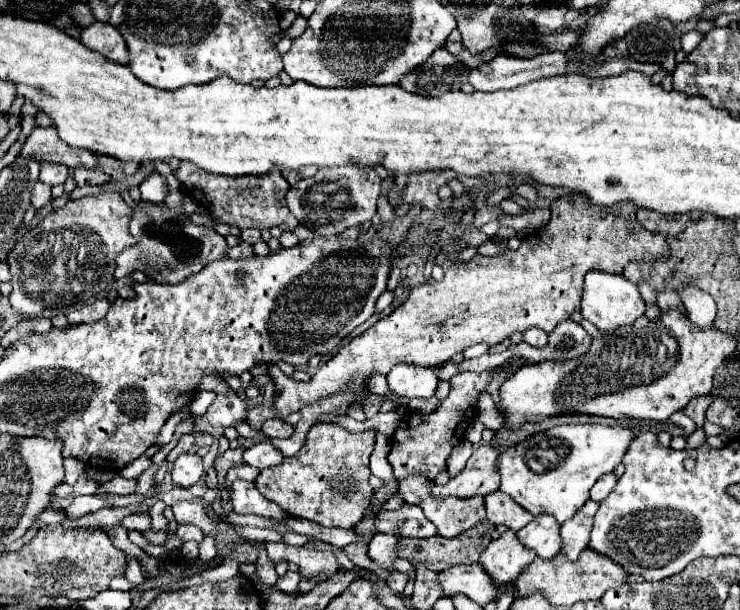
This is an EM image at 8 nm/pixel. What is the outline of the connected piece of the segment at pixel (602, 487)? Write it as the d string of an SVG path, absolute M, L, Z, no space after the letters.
M616 473L602 475L602 477L594 483L594 487L590 489L590 499L592 499L592 501L596 501L596 503L604 501L604 499L610 495L610 491L614 489L614 485L616 485L616 483L618 483Z

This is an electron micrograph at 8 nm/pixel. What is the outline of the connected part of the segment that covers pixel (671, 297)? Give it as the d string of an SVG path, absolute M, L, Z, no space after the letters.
M660 291L660 293L658 293L658 307L660 307L662 311L672 311L672 309L678 307L680 313L686 313L680 295L674 293L674 291Z

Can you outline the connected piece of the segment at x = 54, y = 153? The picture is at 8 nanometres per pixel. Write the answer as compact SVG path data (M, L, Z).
M36 127L32 135L26 139L20 155L32 157L38 163L50 161L50 163L62 163L70 169L76 167L96 167L96 155L90 151L76 151L74 147L68 147L64 141L58 139L56 127Z

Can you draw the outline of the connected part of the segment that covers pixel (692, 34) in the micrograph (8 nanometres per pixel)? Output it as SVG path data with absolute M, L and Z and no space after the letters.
M688 31L684 37L682 37L682 49L686 51L686 53L690 53L700 41L704 39L704 33L702 31Z

